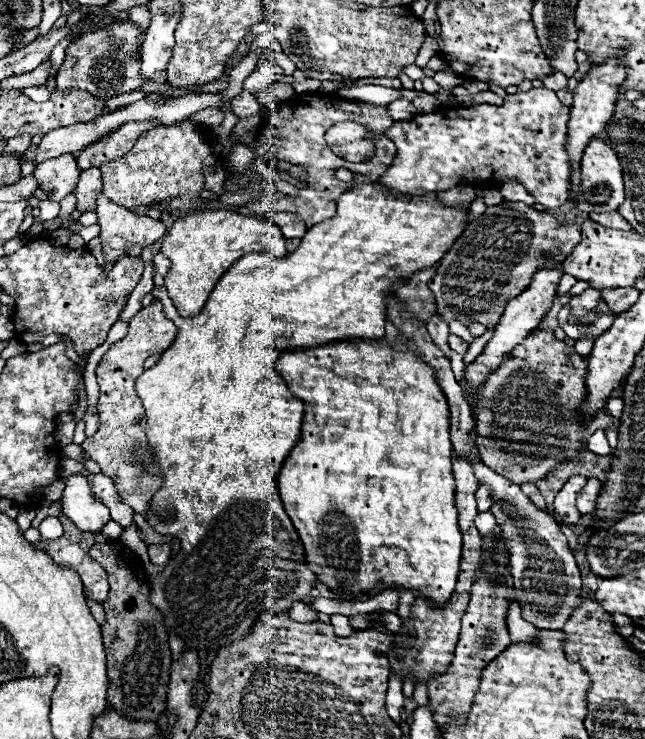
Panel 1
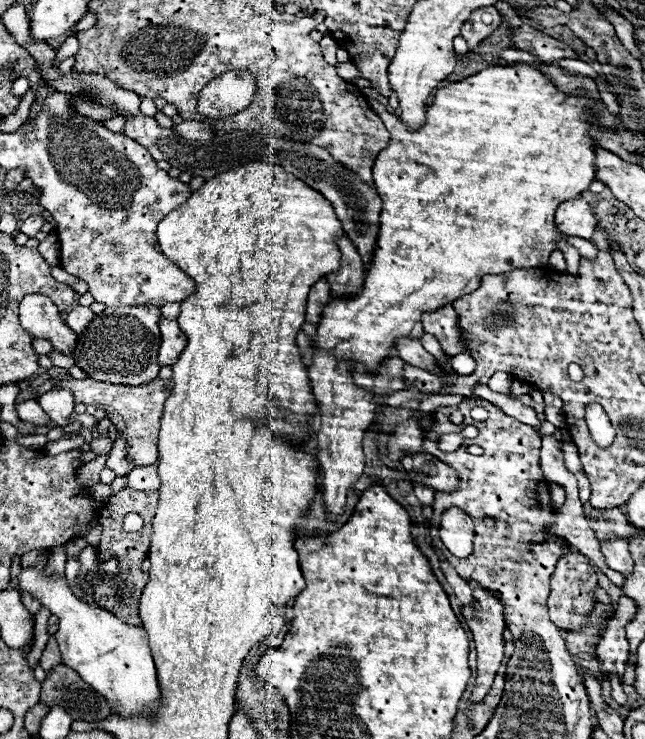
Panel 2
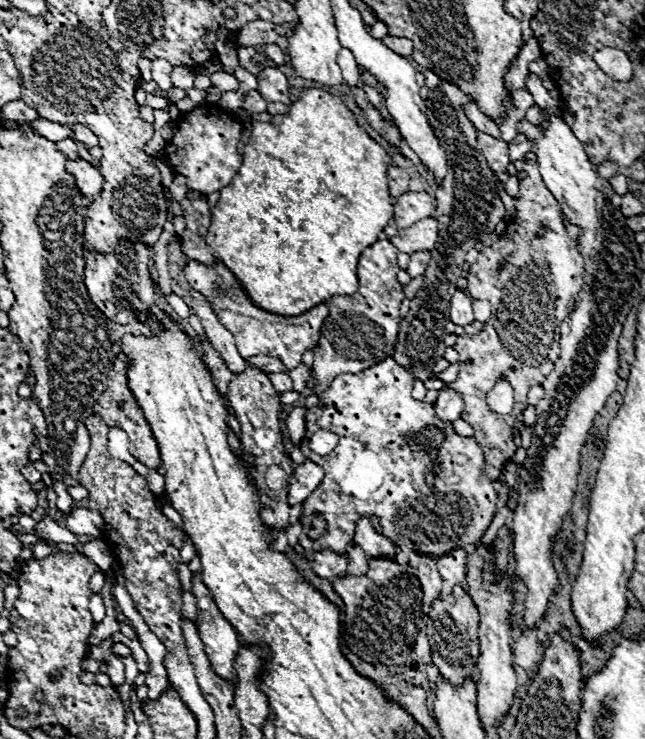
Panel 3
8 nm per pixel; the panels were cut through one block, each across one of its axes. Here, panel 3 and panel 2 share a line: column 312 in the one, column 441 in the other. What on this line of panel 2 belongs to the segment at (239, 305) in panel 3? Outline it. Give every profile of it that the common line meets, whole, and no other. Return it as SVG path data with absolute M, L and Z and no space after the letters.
M452 306L446 308L438 308L434 312L426 312L422 314L422 326L428 334L434 334L442 346L444 352L448 352L450 356L456 356L460 352L470 352L464 342L460 340L460 332L458 332L458 316L454 312Z

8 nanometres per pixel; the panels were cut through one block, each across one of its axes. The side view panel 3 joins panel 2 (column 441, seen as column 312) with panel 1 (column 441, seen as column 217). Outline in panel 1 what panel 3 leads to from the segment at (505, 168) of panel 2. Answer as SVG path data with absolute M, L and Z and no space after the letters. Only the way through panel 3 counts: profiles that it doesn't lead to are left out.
M364 184L364 186L356 186L348 192L344 192L338 198L336 216L308 228L308 232L302 238L302 244L288 256L276 258L268 252L256 252L256 254L242 256L218 280L214 292L208 298L208 304L194 318L182 318L176 312L164 285L152 290L153 296L162 301L164 314L170 320L174 320L174 324L178 326L178 336L176 336L174 344L160 356L160 360L152 368L144 370L142 376L138 376L134 382L136 392L146 410L146 438L148 438L148 444L156 456L156 462L158 462L160 474L162 474L162 486L150 500L150 504L144 512L144 518L158 534L176 536L180 540L182 550L166 564L166 572L150 576L150 580L148 580L150 582L150 604L154 604L162 612L166 630L172 630L184 642L186 650L194 650L194 652L206 650L208 654L216 654L218 650L230 646L232 642L248 636L248 632L252 630L252 626L264 612L270 612L270 614L286 612L292 608L294 602L302 602L306 596L310 596L312 588L316 586L314 582L318 580L306 562L302 540L300 540L292 520L284 512L280 492L278 492L280 468L282 468L284 460L288 458L288 454L292 452L292 448L296 446L296 442L300 440L300 428L302 428L302 418L304 418L304 402L288 390L286 382L276 372L276 362L280 358L280 352L290 350L290 348L300 348L300 346L310 348L310 346L318 346L324 342L330 344L334 340L348 340L348 338L374 340L374 338L384 336L384 324L386 324L384 296L386 296L386 292L392 290L394 280L408 280L410 274L414 274L416 270L422 270L422 268L428 268L430 264L440 262L442 256L450 250L450 244L454 244L454 240L464 232L466 214L468 214L468 208L444 206L436 198L436 194L398 198L398 196L382 192L380 186L376 186L376 184Z

